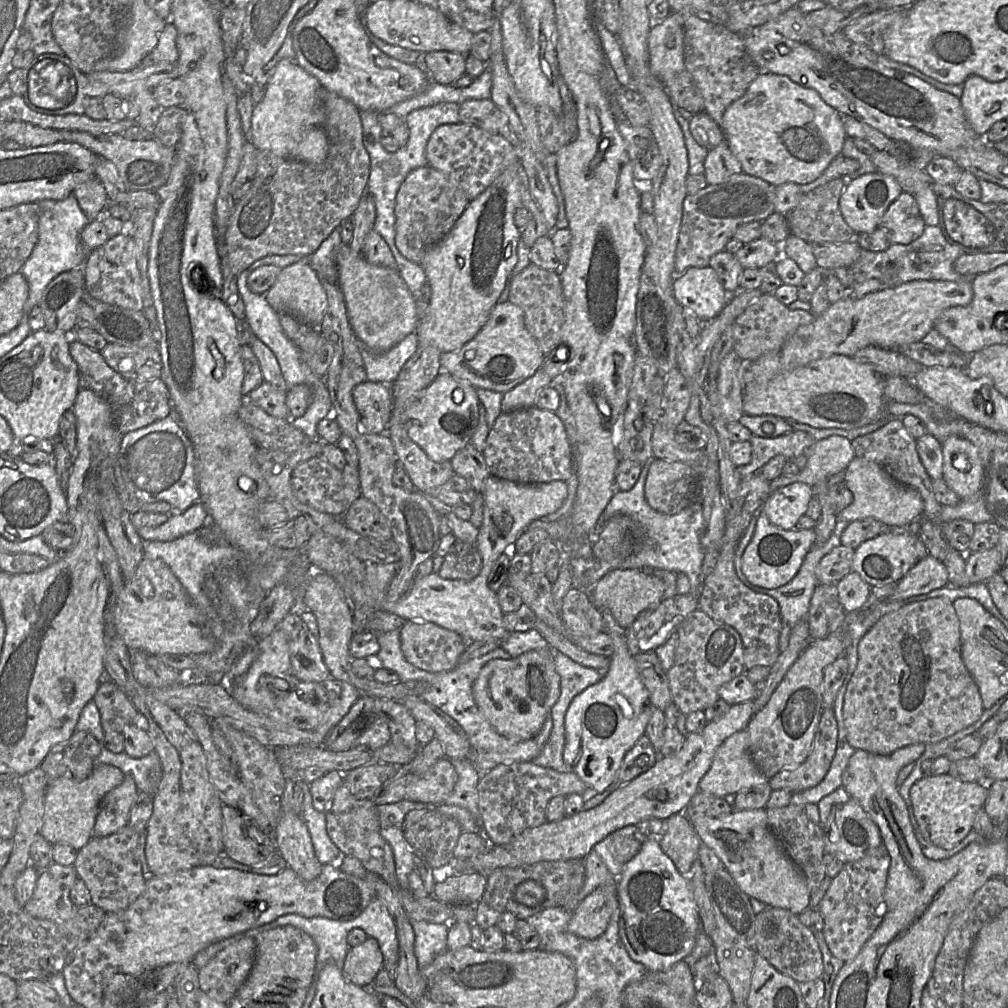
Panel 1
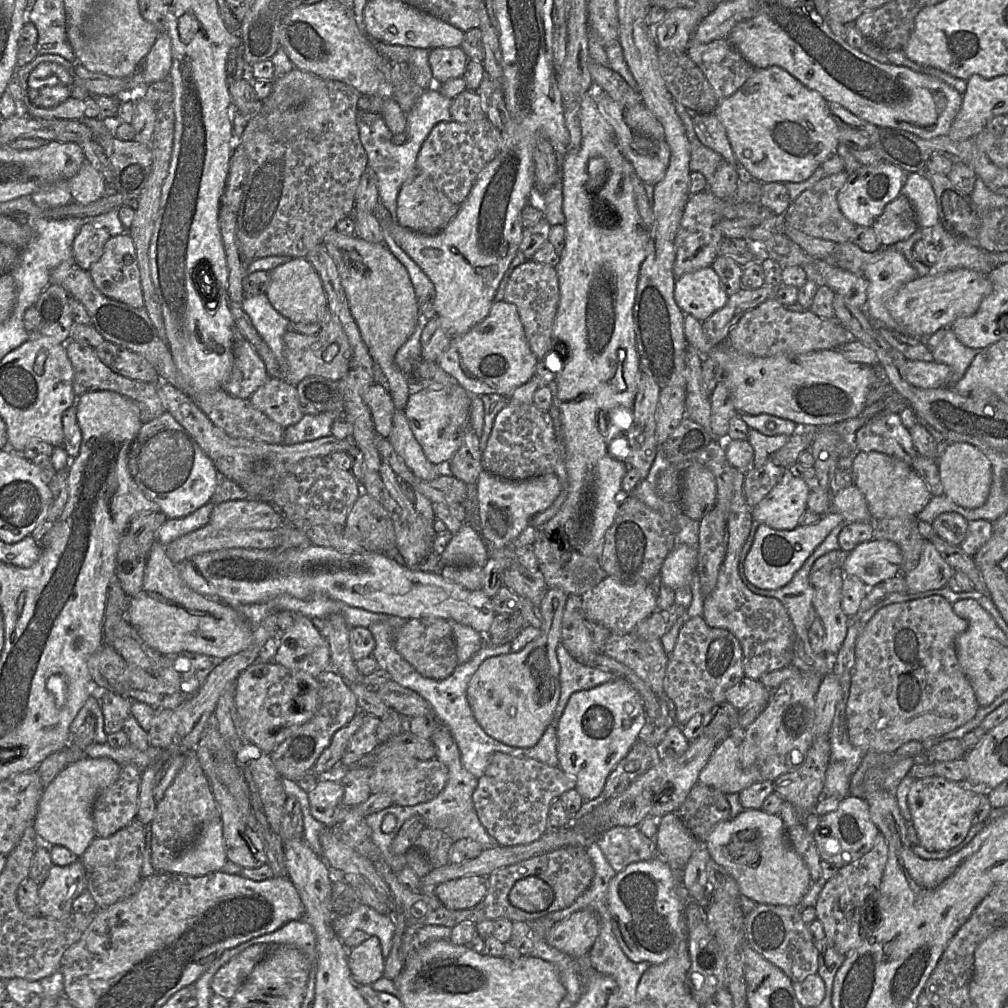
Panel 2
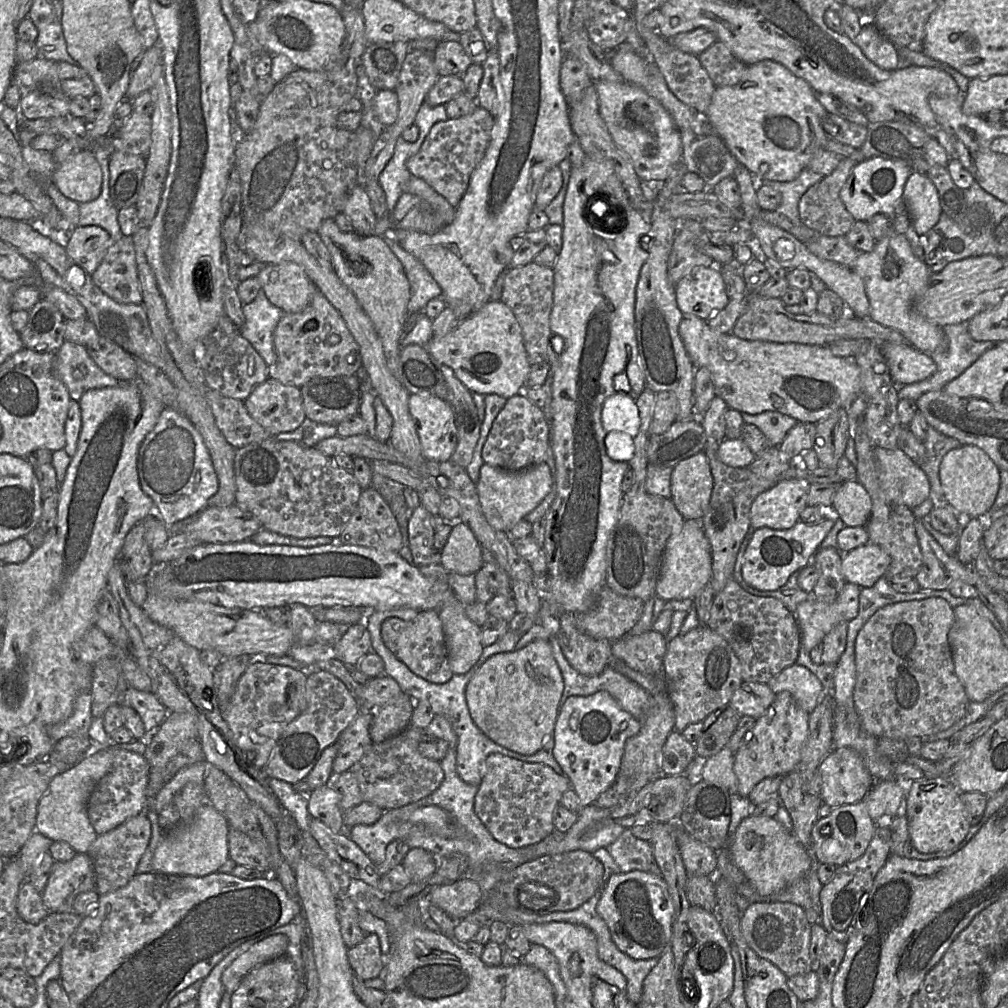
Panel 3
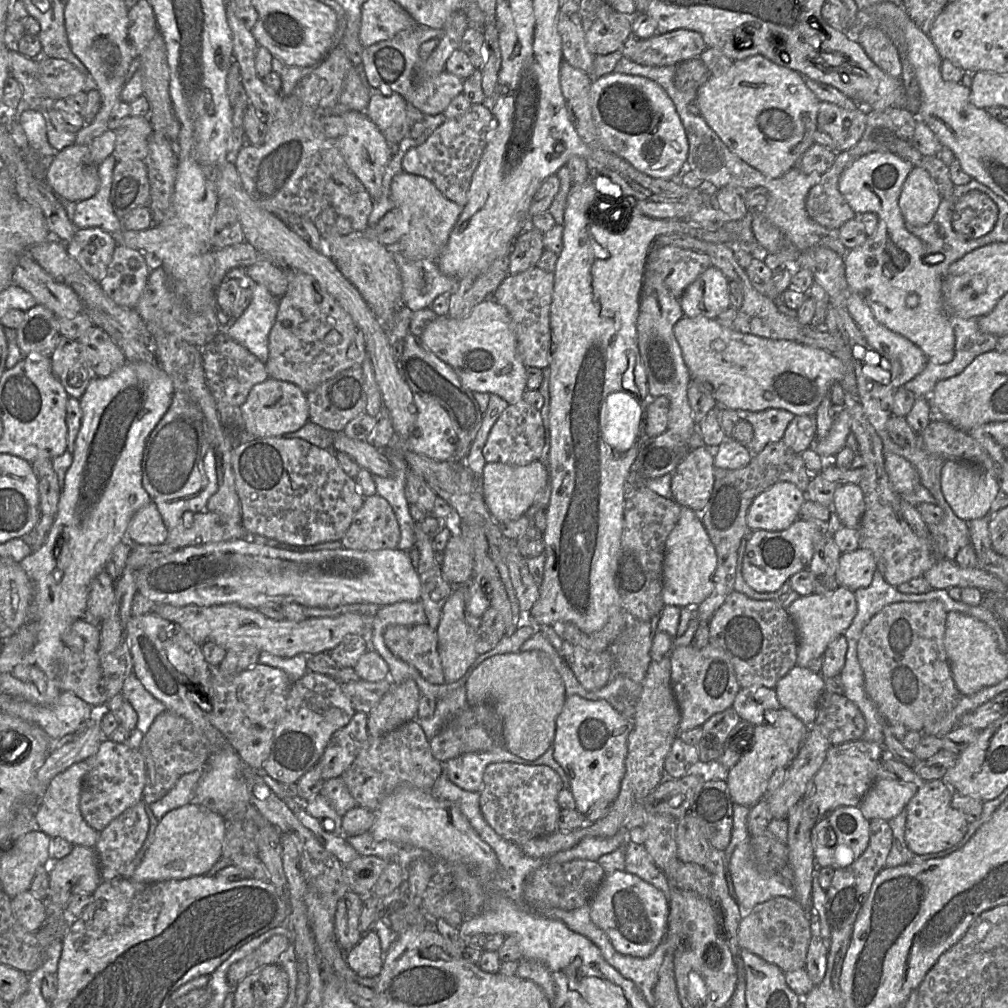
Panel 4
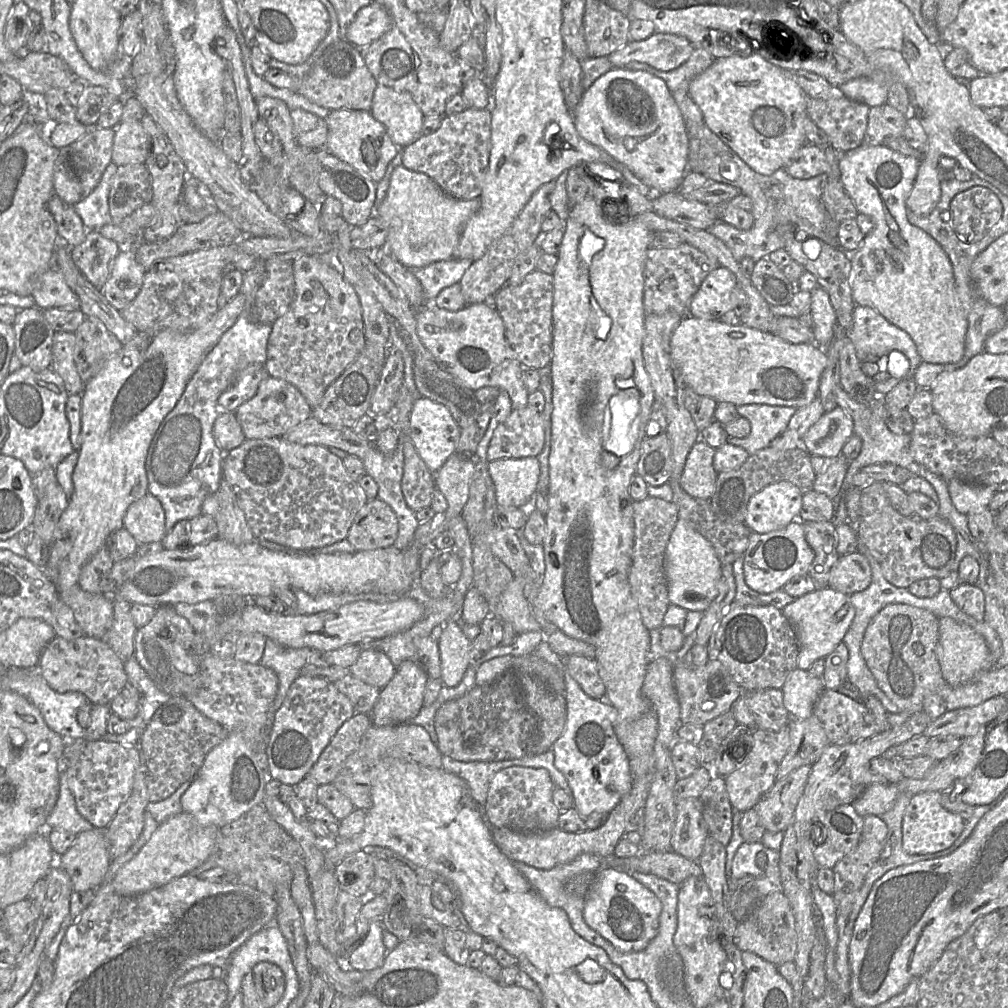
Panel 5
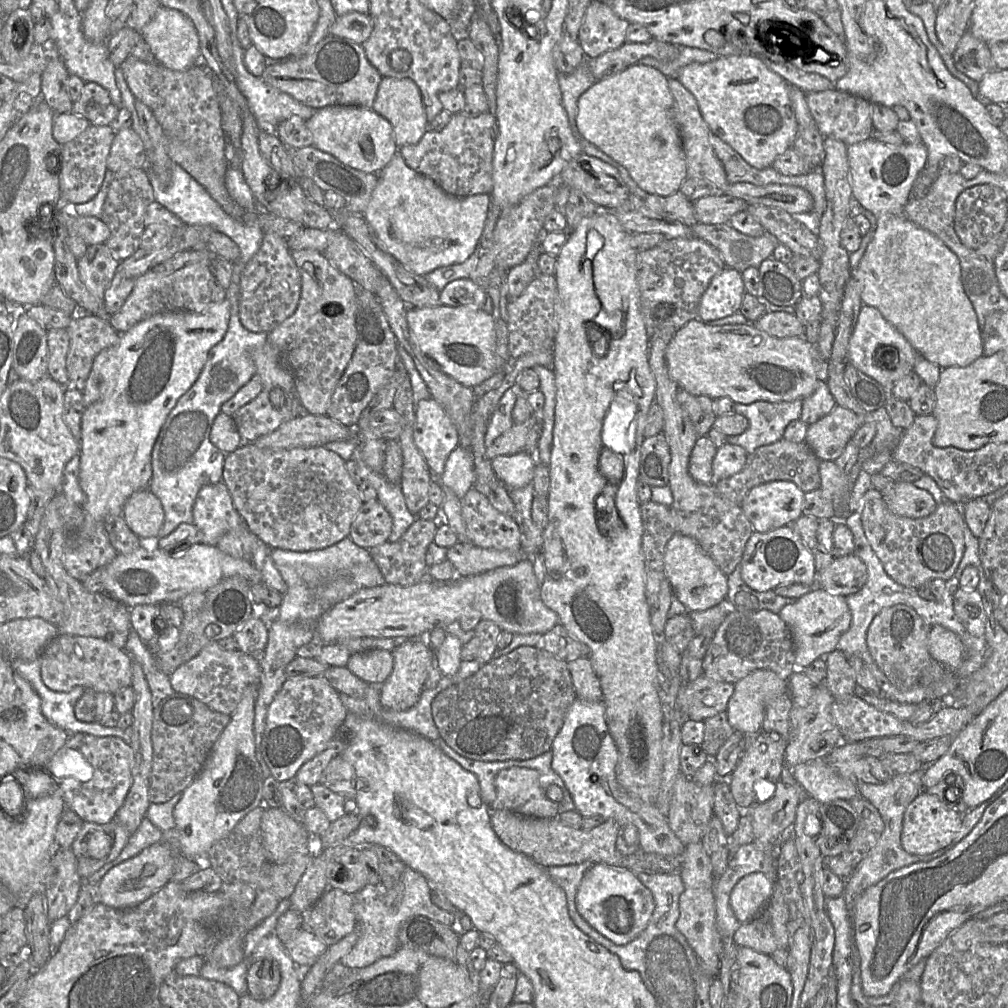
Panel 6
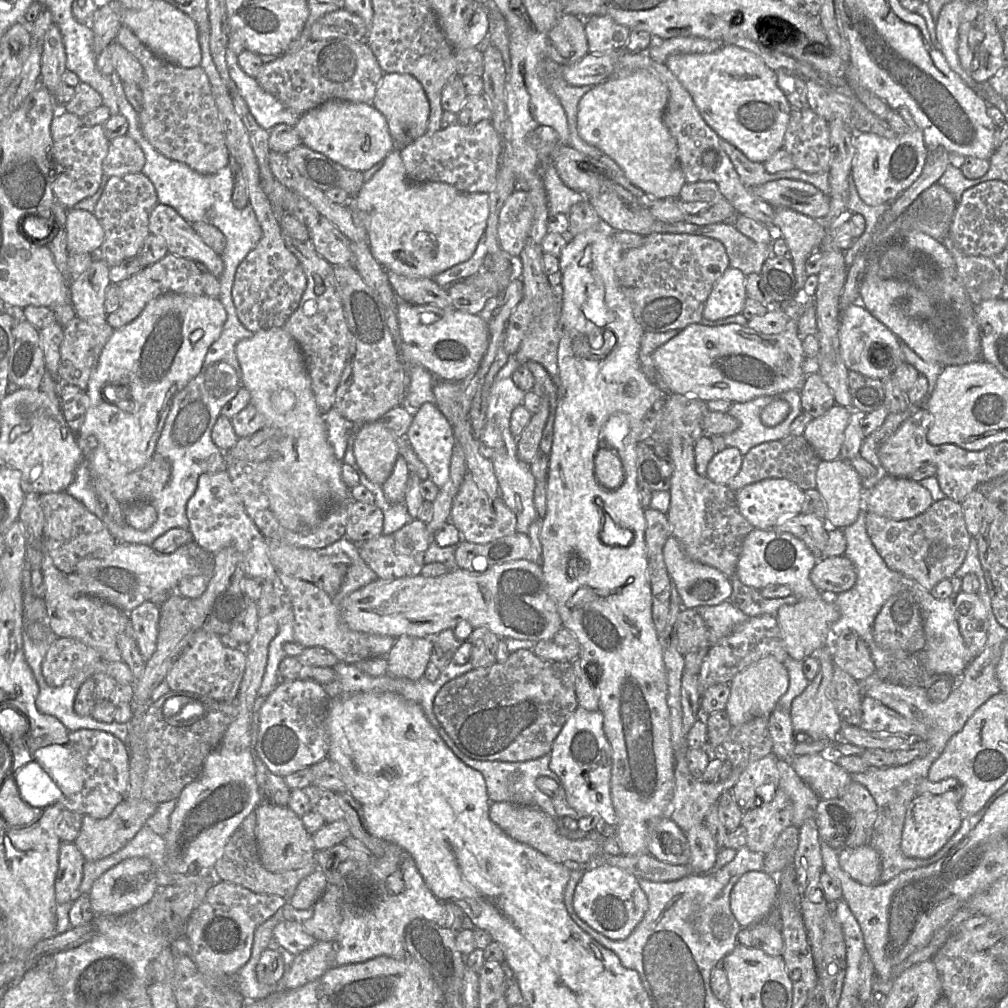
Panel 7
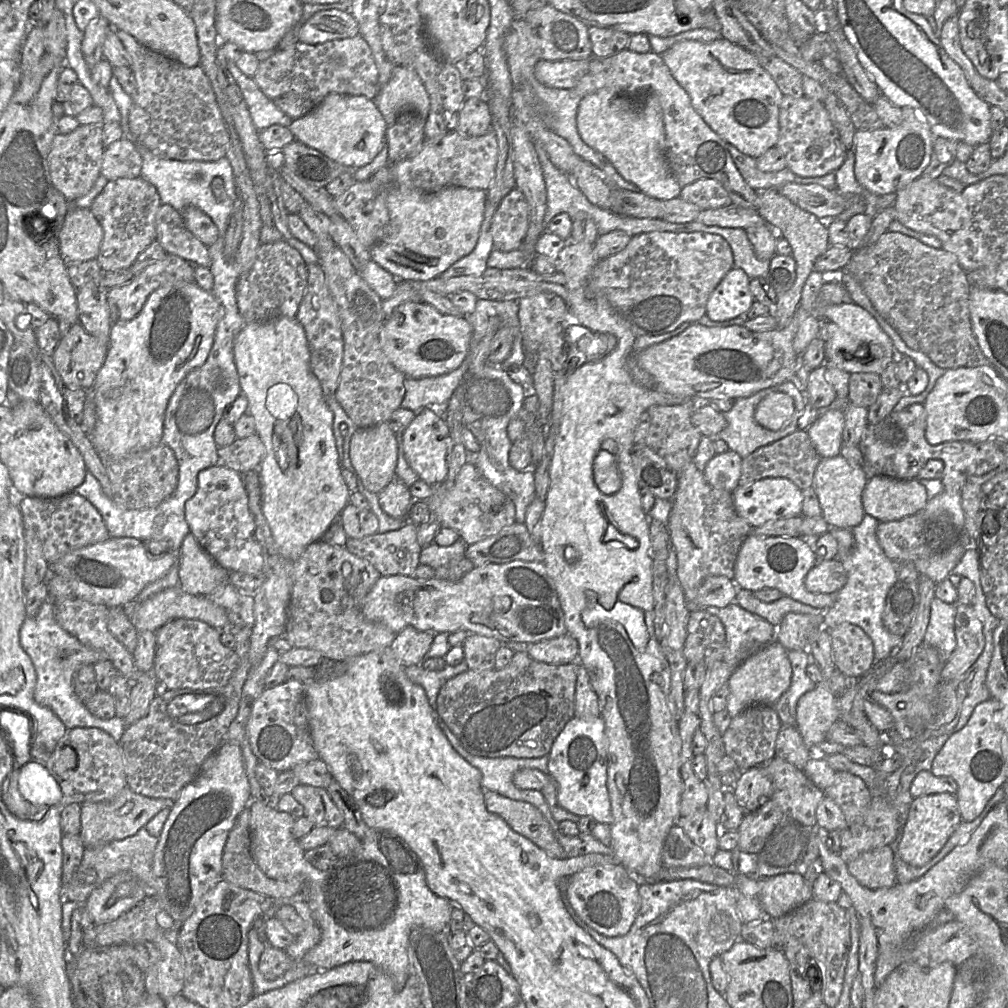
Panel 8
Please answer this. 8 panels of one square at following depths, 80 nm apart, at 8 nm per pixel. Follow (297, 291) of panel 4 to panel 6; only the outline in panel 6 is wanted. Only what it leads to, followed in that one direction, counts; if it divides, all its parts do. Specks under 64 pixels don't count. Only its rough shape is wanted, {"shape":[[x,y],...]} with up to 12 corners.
{"shape":[[294,250],[299,303],[268,333],[298,398],[326,415],[355,349],[355,283]]}

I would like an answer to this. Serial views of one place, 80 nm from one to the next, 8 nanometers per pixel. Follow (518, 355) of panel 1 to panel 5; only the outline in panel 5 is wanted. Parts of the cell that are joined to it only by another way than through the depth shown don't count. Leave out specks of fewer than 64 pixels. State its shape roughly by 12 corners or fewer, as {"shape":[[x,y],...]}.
{"shape":[[426,303],[417,334],[472,390],[528,405],[523,365],[496,307]]}

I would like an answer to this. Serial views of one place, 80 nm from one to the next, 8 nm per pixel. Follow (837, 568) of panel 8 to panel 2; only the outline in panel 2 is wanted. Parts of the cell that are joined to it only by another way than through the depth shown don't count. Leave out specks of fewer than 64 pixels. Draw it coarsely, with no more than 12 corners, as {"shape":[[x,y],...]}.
{"shape":[[871,539],[843,571],[869,588],[900,574],[894,542]]}

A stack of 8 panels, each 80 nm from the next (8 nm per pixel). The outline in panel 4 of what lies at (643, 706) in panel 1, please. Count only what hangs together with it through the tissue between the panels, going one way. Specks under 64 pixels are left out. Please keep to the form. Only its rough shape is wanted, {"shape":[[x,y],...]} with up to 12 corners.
{"shape":[[566,697],[553,757],[581,814],[614,802],[633,722]]}

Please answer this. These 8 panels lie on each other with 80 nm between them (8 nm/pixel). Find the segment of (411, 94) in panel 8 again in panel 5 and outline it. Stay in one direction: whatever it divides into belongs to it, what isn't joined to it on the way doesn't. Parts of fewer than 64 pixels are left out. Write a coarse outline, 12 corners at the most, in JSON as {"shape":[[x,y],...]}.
{"shape":[[378,85],[370,112],[395,144],[421,137],[425,116],[407,91]]}

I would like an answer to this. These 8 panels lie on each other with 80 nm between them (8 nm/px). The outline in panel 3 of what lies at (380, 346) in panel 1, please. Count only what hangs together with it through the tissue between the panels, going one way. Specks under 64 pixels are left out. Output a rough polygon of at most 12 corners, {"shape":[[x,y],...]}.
{"shape":[[318,228],[401,381],[410,284],[382,236]]}

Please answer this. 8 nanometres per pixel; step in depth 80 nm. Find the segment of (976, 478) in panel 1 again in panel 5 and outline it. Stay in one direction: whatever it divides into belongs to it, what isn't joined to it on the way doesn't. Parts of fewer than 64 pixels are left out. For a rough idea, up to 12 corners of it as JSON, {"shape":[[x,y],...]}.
{"shape":[[958,479],[947,482],[958,512],[984,511],[995,491]]}

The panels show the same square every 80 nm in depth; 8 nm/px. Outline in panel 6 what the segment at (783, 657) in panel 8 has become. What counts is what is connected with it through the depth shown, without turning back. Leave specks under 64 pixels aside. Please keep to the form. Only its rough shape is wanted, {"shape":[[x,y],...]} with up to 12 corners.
{"shape":[[771,670],[734,684],[729,724],[745,736],[762,731],[766,704],[786,692]]}

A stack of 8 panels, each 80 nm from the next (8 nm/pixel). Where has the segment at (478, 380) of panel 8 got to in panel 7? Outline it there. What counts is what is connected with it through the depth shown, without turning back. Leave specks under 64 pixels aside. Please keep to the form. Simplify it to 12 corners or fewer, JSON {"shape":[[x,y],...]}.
{"shape":[[511,377],[493,382],[481,442],[501,498],[528,534],[538,517],[536,480],[517,457],[512,411],[525,393]]}

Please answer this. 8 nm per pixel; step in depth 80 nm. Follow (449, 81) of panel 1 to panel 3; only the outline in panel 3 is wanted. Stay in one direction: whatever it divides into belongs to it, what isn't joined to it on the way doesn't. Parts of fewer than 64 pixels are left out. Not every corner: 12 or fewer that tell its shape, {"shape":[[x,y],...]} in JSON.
{"shape":[[458,40],[433,51],[439,76],[462,78],[471,60]]}

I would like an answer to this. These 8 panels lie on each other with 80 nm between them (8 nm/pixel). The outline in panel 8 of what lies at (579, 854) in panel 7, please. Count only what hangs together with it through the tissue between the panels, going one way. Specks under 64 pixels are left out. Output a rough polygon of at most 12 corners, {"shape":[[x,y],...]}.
{"shape":[[489,790],[487,810],[550,856],[567,858],[535,806]]}

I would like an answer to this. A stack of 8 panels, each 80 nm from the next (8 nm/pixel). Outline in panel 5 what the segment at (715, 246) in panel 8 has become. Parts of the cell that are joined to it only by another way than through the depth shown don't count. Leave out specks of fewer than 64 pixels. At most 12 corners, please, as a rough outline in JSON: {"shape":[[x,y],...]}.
{"shape":[[686,242],[650,248],[646,314],[688,315],[692,297],[718,267]]}

